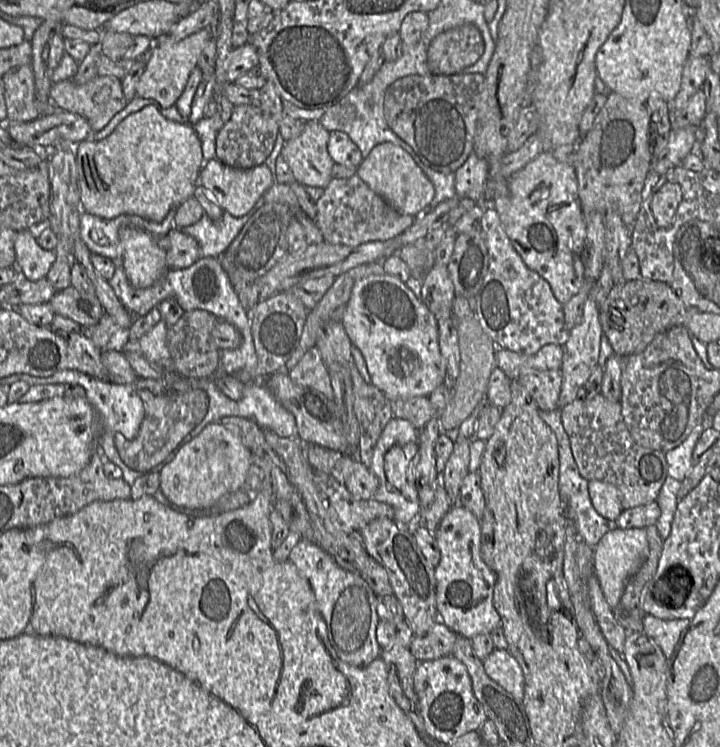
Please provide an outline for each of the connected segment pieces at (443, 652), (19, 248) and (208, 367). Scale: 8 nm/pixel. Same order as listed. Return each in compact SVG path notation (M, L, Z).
M436 623L423 635L415 635L409 650L418 662L450 655L458 635L443 623Z
M24 230L17 233L14 242L15 267L30 281L46 278L57 257L55 250L39 246L37 235L36 232Z
M205 310L184 311L182 317L168 329L166 343L175 372L189 379L209 378L218 371L221 351L211 338L211 331L218 319Z

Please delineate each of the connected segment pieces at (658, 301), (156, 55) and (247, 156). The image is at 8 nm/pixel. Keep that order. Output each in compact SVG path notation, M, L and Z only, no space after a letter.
M641 277L615 284L598 311L604 337L610 343L613 354L621 357L638 354L657 334L673 326L685 325L688 313L670 284Z
M203 29L178 42L169 40L167 36L156 40L145 57L145 70L136 86L136 97L153 99L162 109L175 105L198 63L203 48L211 38L210 29Z
M268 79L259 90L258 105L234 107L231 118L224 123L216 137L216 158L223 164L237 169L250 169L262 165L272 152L279 122L283 116L283 102Z

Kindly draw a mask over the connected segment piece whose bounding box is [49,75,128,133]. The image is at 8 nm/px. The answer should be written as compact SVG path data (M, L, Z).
M98 75L82 85L76 85L71 79L53 83L49 100L60 110L84 117L94 133L102 130L128 103L123 94L120 79L114 76Z

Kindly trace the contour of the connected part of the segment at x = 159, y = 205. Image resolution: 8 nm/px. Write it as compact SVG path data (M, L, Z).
M155 105L129 115L104 140L80 142L75 146L75 152L81 209L107 220L130 214L162 221L170 210L194 196L204 166L201 141L194 126L186 121L175 122L165 118Z

